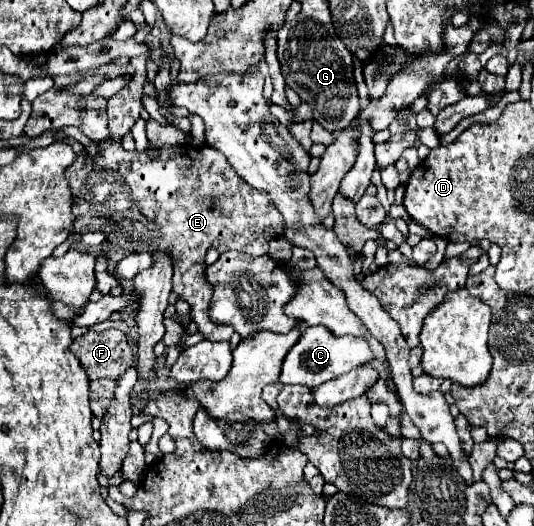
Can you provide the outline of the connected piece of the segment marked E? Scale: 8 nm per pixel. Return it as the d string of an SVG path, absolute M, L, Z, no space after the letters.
M136 68L134 78L130 84L126 84L122 90L118 90L108 100L108 128L112 132L112 140L100 144L102 154L98 158L82 158L78 156L76 162L66 170L66 180L72 188L74 196L74 230L84 234L90 230L102 230L106 234L106 240L110 246L120 248L124 252L156 252L166 250L174 258L174 292L178 298L186 300L192 310L192 322L198 326L198 332L210 340L210 342L224 342L230 340L234 334L231 325L219 325L210 322L208 318L208 304L210 304L210 286L206 286L204 254L208 248L216 248L218 252L226 250L238 250L250 256L266 256L268 254L268 242L272 238L278 238L284 232L284 218L276 210L276 206L232 170L232 166L226 162L226 158L210 148L188 148L188 146L170 146L162 148L162 154L158 160L150 160L146 152L126 152L120 148L120 140L124 134L128 134L134 126L134 122L140 118L142 112L142 88L146 76L142 74L144 68Z

